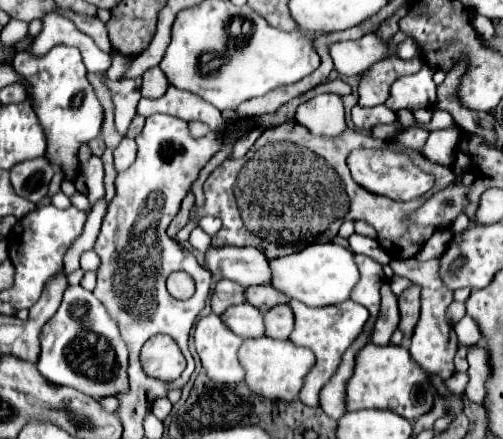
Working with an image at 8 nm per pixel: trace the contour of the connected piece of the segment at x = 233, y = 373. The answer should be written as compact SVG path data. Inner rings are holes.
M209 314L197 322L195 348L211 380L221 384L243 382L245 370L237 358L241 344L243 338L233 334L217 314Z

